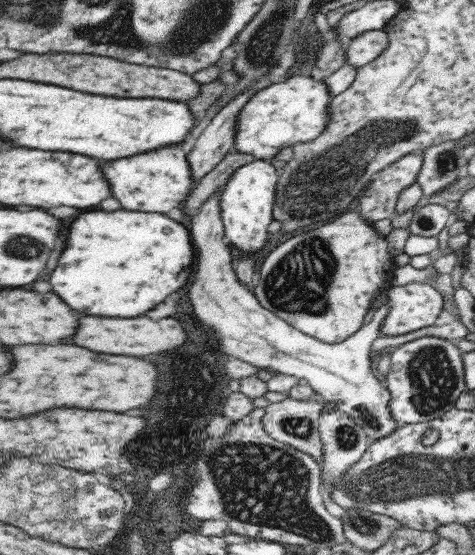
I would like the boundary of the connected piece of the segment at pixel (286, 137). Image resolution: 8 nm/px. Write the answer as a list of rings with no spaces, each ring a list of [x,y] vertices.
[[[290,73],[283,82],[270,83],[255,92],[239,112],[232,149],[269,162],[281,148],[314,140],[329,121],[331,97],[323,81],[313,80],[310,76]]]

